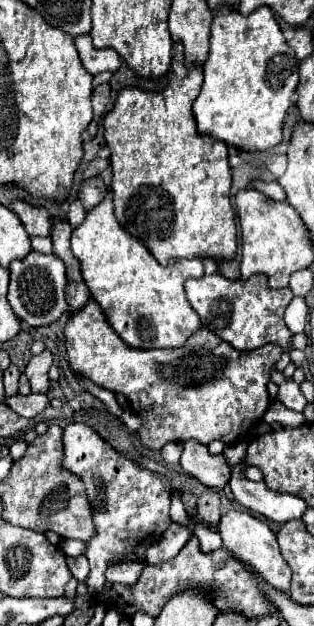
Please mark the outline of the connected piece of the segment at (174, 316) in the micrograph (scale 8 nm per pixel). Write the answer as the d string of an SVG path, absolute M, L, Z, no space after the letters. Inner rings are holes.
M107 194L97 208L87 212L85 222L73 230L71 248L73 256L81 262L81 276L91 298L101 306L107 322L125 344L141 350L179 348L201 328L199 314L185 294L185 280L203 276L201 258L161 266L153 260L145 244L129 236L117 222L111 194Z

